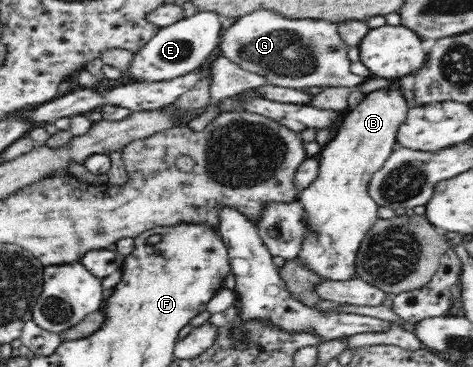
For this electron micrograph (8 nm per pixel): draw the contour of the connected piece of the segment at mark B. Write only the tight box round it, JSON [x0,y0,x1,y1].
[298,80,409,281]

